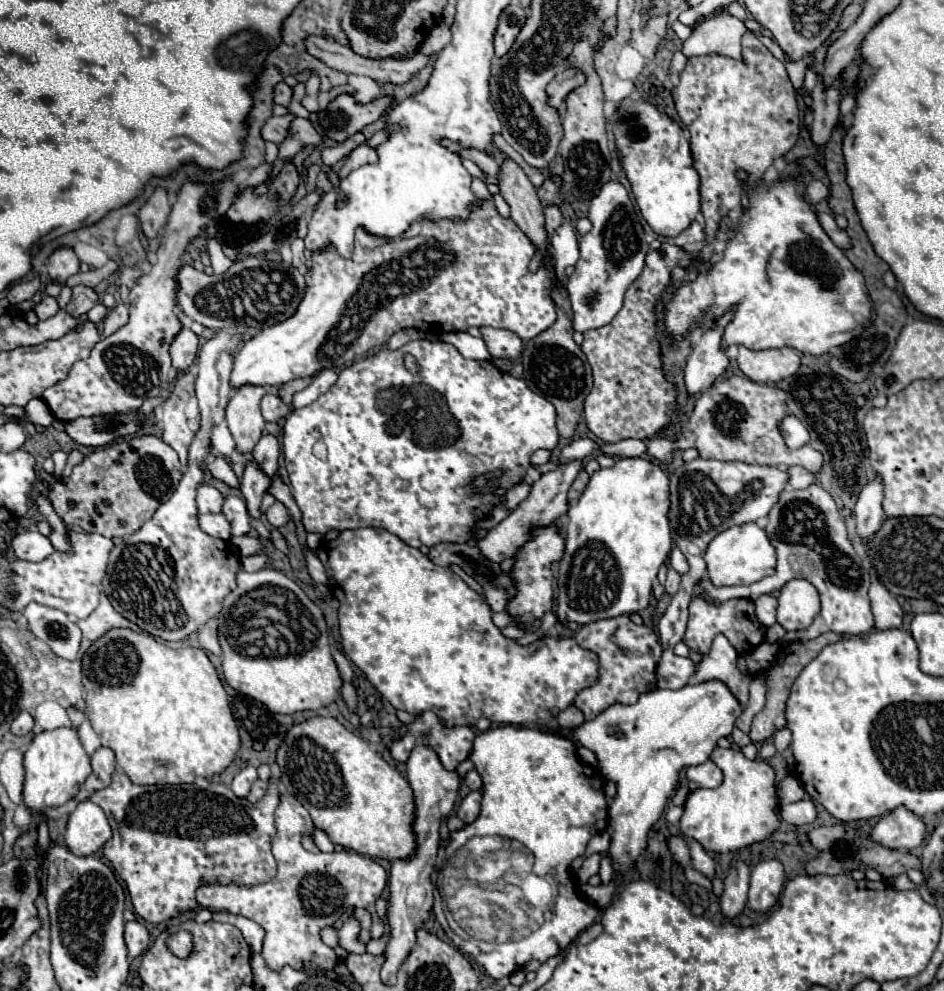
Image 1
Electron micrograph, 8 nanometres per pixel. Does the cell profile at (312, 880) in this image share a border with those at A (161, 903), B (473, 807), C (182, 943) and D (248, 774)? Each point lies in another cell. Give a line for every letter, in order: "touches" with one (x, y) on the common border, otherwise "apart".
A: touches (252, 885)
B: apart
C: apart
D: apart

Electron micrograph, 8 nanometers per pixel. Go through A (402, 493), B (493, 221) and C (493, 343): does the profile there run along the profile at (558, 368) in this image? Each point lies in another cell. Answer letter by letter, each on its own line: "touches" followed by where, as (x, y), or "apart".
A: touches (545, 399)
B: touches (554, 321)
C: touches (521, 351)

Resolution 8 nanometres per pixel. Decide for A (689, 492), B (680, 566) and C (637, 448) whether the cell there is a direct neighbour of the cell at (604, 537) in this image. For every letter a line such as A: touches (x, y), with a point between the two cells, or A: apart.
A: touches (668, 510)
B: touches (669, 554)
C: touches (630, 457)

